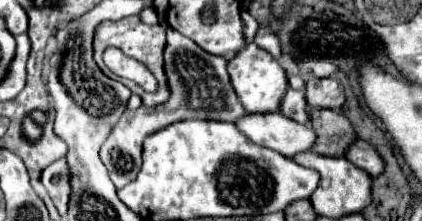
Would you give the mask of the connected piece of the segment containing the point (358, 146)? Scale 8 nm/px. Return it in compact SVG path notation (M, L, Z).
M356 138L352 146L346 150L346 158L358 168L366 170L370 176L380 176L384 170L384 160L380 158L380 154L360 138Z

